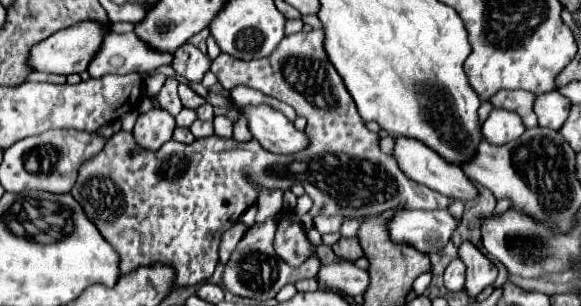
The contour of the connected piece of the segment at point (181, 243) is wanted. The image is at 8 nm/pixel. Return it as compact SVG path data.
M321 30L297 32L291 36L285 36L283 42L279 42L279 46L269 56L257 58L257 60L235 60L233 56L221 52L213 60L211 72L219 78L225 90L245 84L255 90L261 90L267 96L273 96L291 104L295 112L307 120L305 134L307 138L311 138L311 142L307 150L301 150L299 154L287 154L287 156L271 154L263 150L263 146L259 146L259 142L255 140L247 144L237 144L235 140L221 140L217 136L211 136L207 140L197 140L191 146L169 140L157 152L149 152L135 144L131 132L119 130L115 136L109 138L105 148L95 158L87 160L81 166L79 178L71 190L71 196L83 206L87 218L97 226L101 236L119 254L121 274L127 274L139 266L171 264L177 272L175 276L177 288L207 280L219 262L217 250L219 250L221 234L229 230L235 222L239 222L243 212L257 202L257 190L253 188L253 184L249 184L247 178L253 178L261 186L281 188L281 190L289 190L293 184L301 184L309 194L309 198L313 200L313 212L309 212L311 218L319 214L365 218L365 216L375 216L397 208L439 210L449 206L449 198L445 198L443 194L427 186L421 186L409 180L399 170L395 158L379 150L379 144L377 144L379 136L367 130L365 122L359 118L359 112L355 110L355 102L351 94L347 94L347 88L339 78L339 72L331 66L331 62L327 62Z

